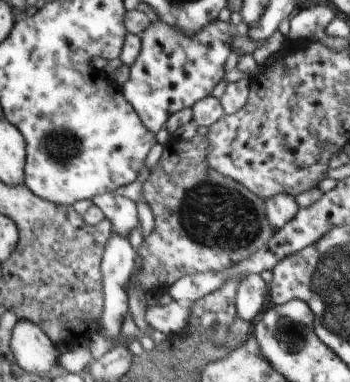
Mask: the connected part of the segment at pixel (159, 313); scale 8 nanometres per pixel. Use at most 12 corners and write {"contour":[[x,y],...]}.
{"contour":[[191,303],[152,305],[149,324],[166,335],[187,327]]}

